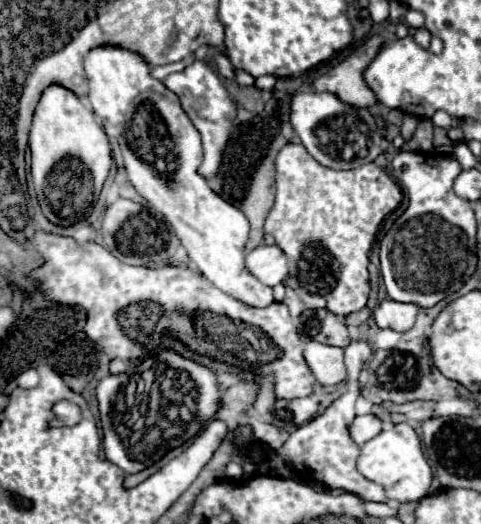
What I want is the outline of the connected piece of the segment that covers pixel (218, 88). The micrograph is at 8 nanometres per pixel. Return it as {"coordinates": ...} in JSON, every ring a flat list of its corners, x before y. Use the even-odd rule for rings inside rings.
{"coordinates":[[197,59,193,65,185,67,181,73,173,73,163,81,173,93,177,93,185,113,189,115,189,119,193,121,193,125,197,127,197,131,201,133,203,139,203,163,199,167,199,173,209,179,211,175,215,175,215,171,219,171,219,163,221,163,221,155,223,155,223,147,227,145,231,127,233,127,233,119,235,119,235,103,231,101,231,97,227,95,225,87,221,85,219,77,215,71,209,69,209,65,201,59]]}

